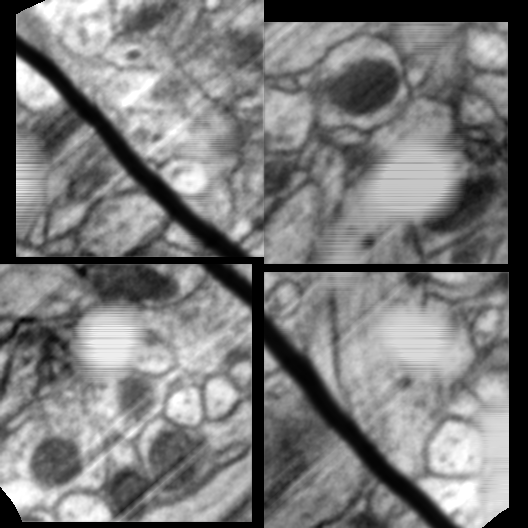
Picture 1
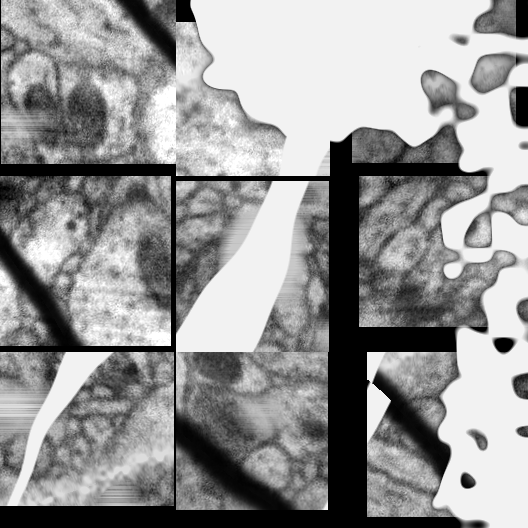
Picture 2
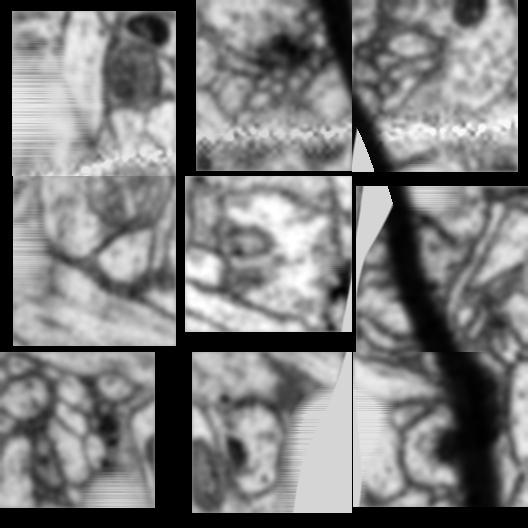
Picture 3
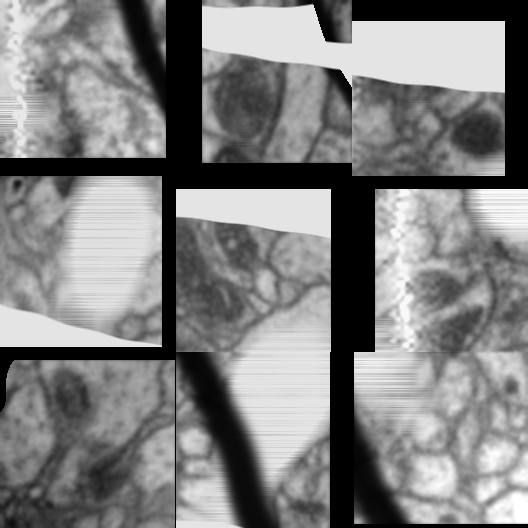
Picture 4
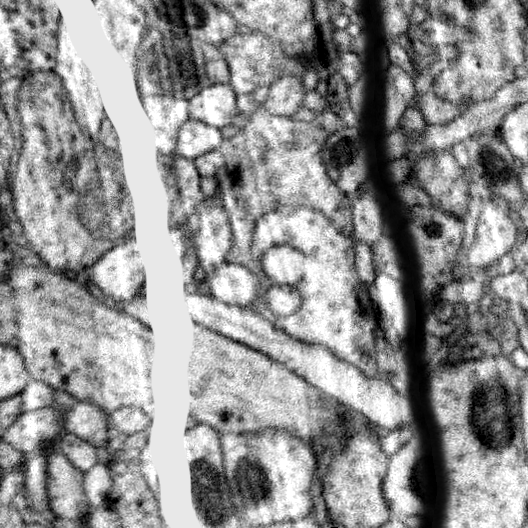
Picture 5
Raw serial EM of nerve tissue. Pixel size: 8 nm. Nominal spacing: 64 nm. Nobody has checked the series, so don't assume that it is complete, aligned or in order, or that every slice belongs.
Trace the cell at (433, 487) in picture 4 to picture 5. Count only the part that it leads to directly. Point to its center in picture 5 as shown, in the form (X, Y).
(88, 421)

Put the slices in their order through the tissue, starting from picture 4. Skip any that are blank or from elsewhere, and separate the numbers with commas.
4, 1, 2, 5, 3

